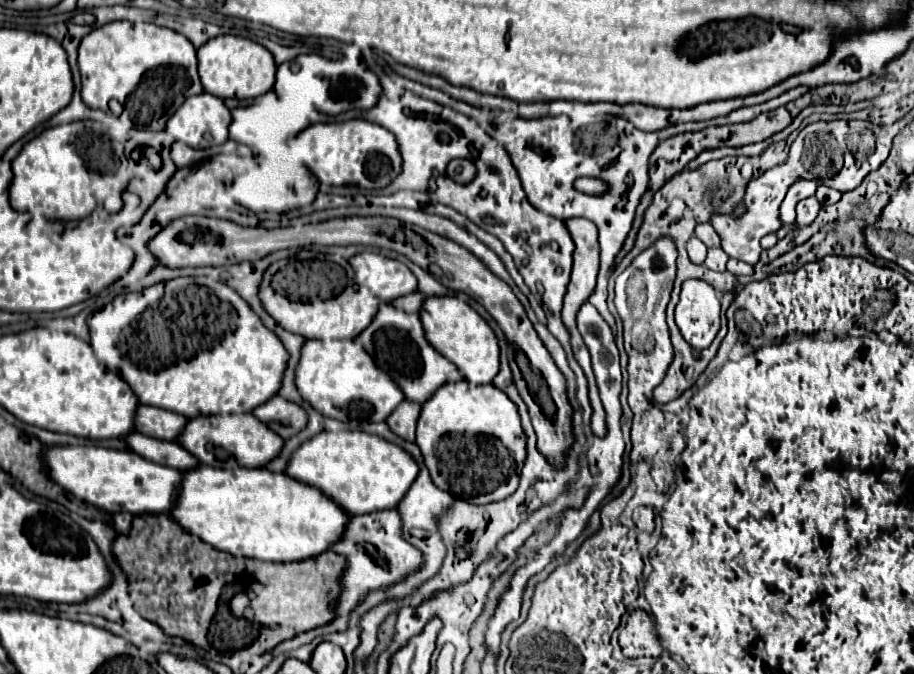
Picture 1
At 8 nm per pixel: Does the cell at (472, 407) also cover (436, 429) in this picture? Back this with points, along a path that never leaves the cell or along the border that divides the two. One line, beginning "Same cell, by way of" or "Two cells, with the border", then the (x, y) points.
Same cell, by way of (453, 417)

